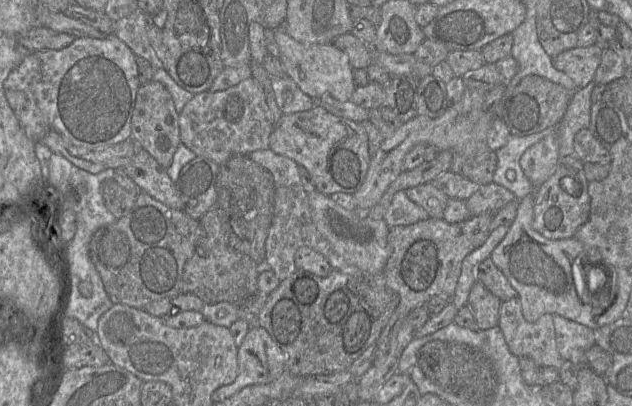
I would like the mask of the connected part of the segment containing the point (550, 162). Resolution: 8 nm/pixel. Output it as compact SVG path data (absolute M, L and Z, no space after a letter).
M551 134L529 147L520 158L520 166L534 189L554 172L559 161L557 134Z

